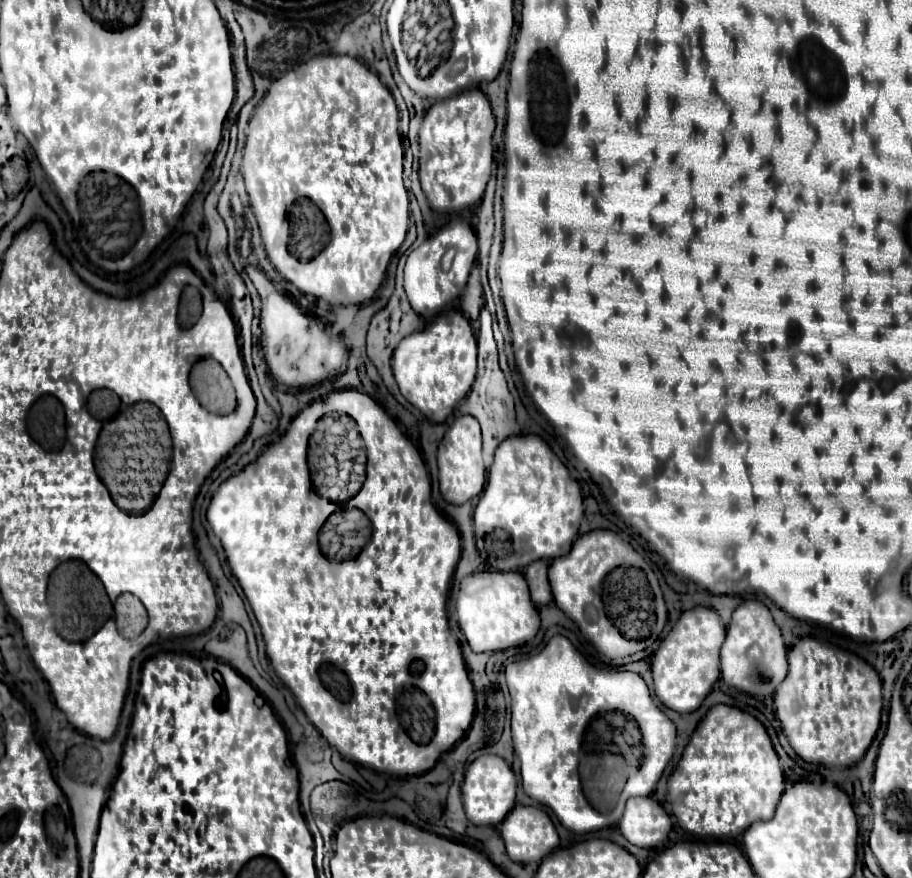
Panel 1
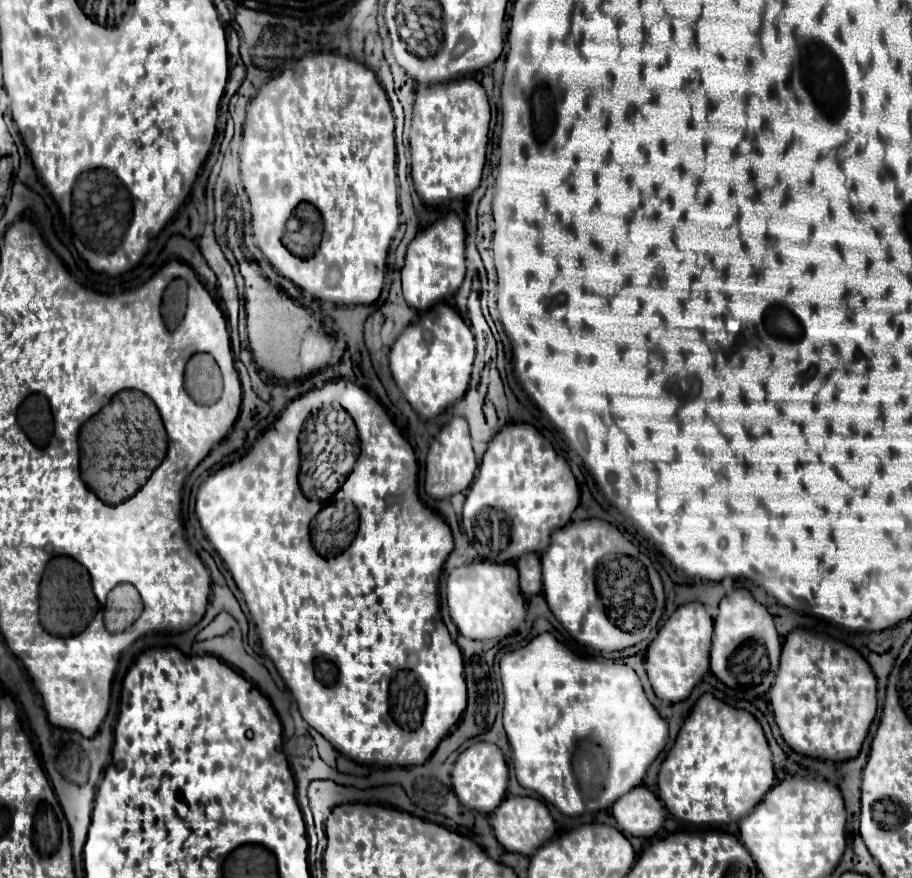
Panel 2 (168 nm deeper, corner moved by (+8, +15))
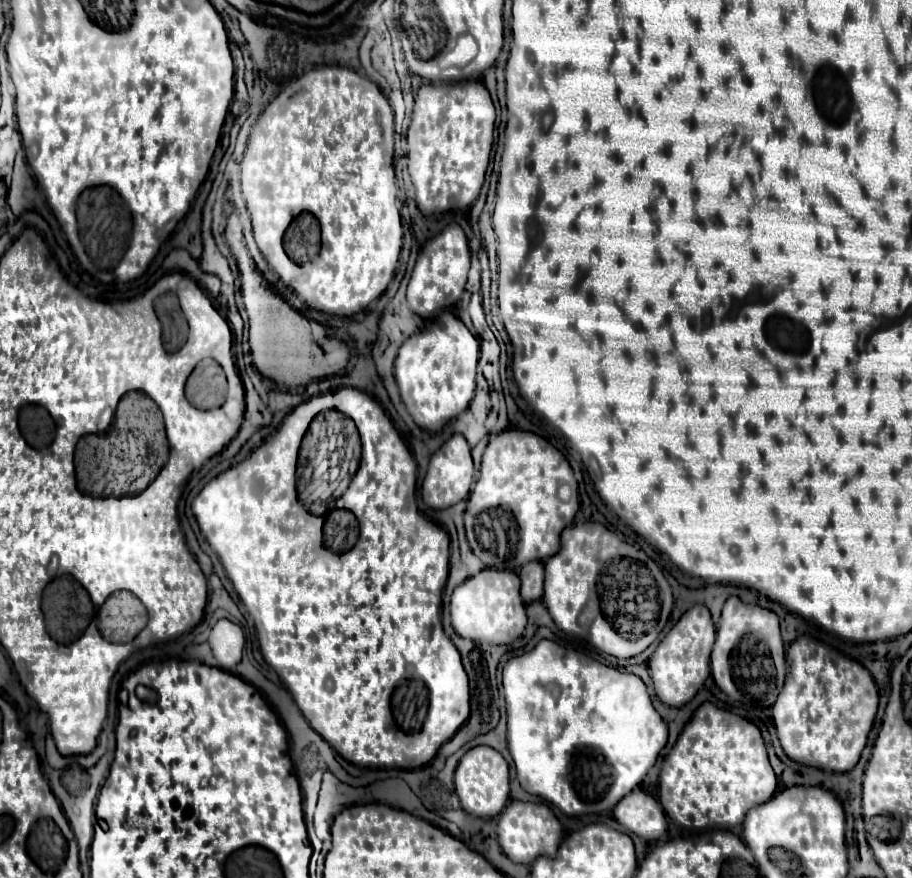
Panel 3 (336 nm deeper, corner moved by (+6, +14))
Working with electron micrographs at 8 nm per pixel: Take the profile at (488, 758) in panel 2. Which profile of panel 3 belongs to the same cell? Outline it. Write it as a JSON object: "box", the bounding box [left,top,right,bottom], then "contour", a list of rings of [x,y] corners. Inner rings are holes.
{"box":[455,745,510,817],"contour":[[[477,745],[469,749],[455,771],[455,791],[463,809],[477,817],[495,817],[510,800],[510,774],[509,765],[503,755],[491,747]]]}

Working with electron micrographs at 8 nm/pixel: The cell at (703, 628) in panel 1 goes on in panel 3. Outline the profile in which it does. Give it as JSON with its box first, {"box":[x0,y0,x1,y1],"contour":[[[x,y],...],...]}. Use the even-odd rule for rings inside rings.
{"box":[649,605,715,707],"contour":[[[695,605],[677,621],[677,625],[659,643],[649,659],[649,673],[655,685],[655,695],[669,707],[683,707],[701,689],[709,677],[709,655],[715,643],[715,625],[705,605]]]}

